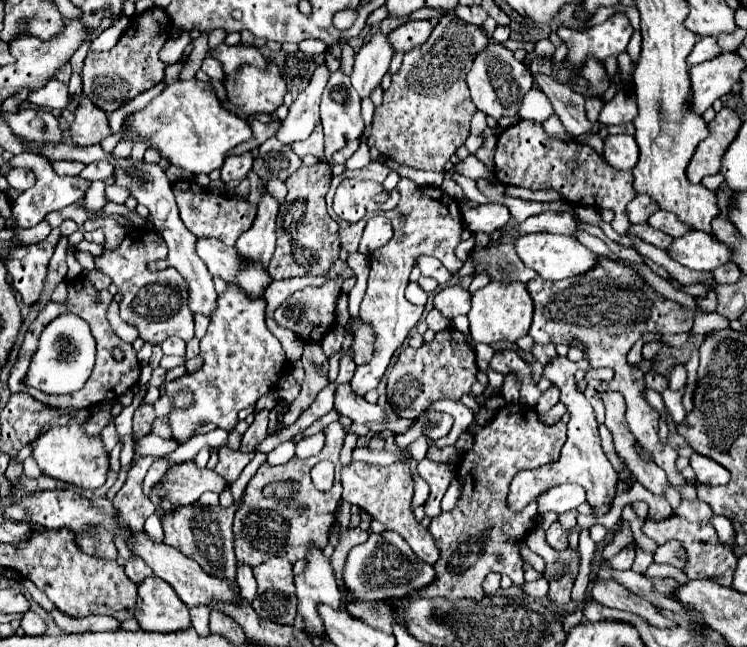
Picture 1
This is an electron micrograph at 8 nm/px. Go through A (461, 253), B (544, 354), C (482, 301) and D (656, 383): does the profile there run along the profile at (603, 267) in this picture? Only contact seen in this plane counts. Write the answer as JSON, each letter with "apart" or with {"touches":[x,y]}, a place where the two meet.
{"A":"apart","B":{"touches":[545,344]},"C":{"touches":[533,308]},"D":{"touches":[643,381]}}

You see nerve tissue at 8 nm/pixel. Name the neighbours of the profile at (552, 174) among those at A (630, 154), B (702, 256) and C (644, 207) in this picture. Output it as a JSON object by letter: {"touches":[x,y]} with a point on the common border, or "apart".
{"A":{"touches":[612,166]},"B":{"touches":[685,265]},"C":{"touches":[626,209]}}

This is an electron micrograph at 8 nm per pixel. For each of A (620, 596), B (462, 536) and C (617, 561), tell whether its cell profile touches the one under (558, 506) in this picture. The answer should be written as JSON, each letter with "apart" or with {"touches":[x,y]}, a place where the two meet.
{"A":"apart","B":{"touches":[536,508]},"C":"apart"}

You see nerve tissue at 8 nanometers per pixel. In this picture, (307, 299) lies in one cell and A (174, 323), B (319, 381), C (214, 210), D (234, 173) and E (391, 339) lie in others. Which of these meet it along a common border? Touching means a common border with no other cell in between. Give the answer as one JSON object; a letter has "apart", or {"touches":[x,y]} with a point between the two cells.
{"A":"apart","B":{"touches":[312,341]},"C":"apart","D":"apart","E":"apart"}

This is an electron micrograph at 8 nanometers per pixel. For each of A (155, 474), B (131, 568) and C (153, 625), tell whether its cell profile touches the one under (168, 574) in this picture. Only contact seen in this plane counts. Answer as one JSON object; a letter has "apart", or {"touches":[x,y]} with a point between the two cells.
{"A":"apart","B":{"touches":[144,562]},"C":{"touches":[173,590]}}

